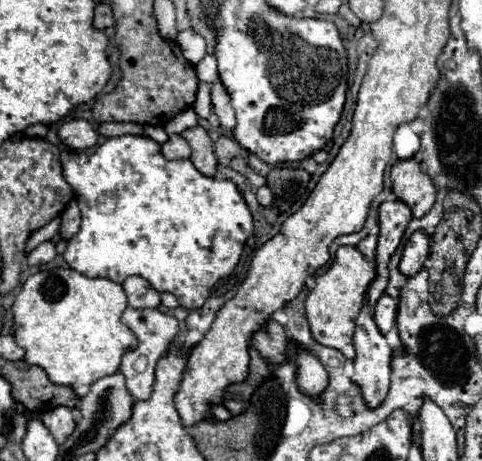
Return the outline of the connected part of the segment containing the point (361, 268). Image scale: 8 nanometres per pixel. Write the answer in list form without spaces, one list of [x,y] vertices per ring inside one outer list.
[[[338,247],[332,265],[326,273],[318,275],[316,287],[306,297],[306,317],[310,323],[312,337],[326,347],[342,351],[346,359],[354,359],[354,319],[362,309],[364,293],[368,285],[374,281],[376,269],[370,261],[364,259],[364,255],[356,247]]]

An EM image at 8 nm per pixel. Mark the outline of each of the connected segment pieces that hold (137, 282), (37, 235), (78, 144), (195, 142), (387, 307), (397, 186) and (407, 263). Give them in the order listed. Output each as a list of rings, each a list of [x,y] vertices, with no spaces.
[[[128,277],[124,283],[124,293],[128,297],[128,305],[136,307],[136,309],[144,309],[144,307],[158,307],[160,305],[160,293],[144,279],[144,277]]]
[[[61,215],[54,218],[54,221],[50,221],[48,225],[44,225],[42,229],[36,230],[28,239],[26,243],[26,251],[32,251],[38,243],[42,243],[47,240],[51,240],[57,233],[61,223]]]
[[[72,119],[60,125],[58,139],[74,151],[84,151],[98,143],[98,131],[84,119]]]
[[[200,125],[192,127],[192,129],[186,129],[182,131],[182,137],[188,141],[188,145],[192,147],[192,155],[190,155],[190,161],[194,163],[194,167],[208,175],[208,177],[214,177],[216,175],[216,153],[214,153],[214,143],[208,135],[206,129],[202,129]]]
[[[382,295],[376,303],[376,309],[374,309],[374,321],[376,325],[380,327],[382,333],[388,333],[390,327],[394,325],[396,321],[396,313],[398,313],[398,305],[396,305],[396,299],[392,299],[390,295]]]
[[[416,159],[398,161],[390,171],[390,181],[392,193],[410,207],[414,217],[424,217],[432,209],[436,189]]]
[[[424,231],[412,233],[412,237],[406,241],[404,251],[402,251],[400,273],[404,273],[406,277],[416,275],[424,267],[428,253],[430,253],[430,237]]]

